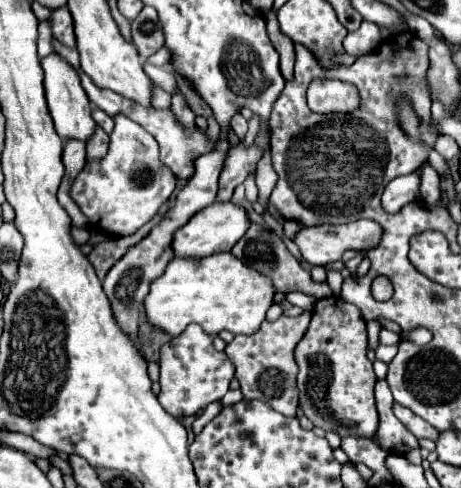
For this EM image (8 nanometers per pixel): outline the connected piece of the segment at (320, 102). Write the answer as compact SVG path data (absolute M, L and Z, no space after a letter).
M313 80L307 90L307 104L313 112L353 112L357 110L361 98L357 88L341 80Z

